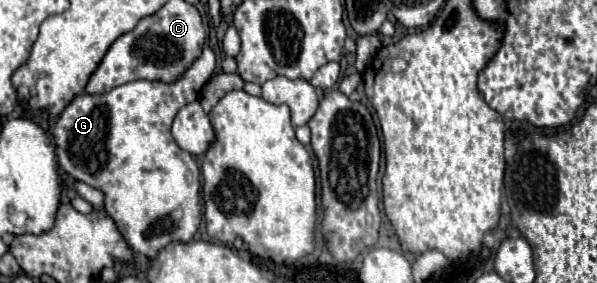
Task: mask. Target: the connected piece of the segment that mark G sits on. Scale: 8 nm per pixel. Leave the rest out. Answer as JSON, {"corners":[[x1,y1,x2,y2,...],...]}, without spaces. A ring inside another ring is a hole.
{"corners":[[204,46,200,58,194,60,192,66,186,68,186,72,180,74,180,78,176,78,174,82,134,80,106,94,80,94,72,100,72,104,68,104,68,108,60,114,58,122,54,124,52,142,56,146,56,158,60,168,70,178,104,192,106,214,116,222,128,246,148,258,156,256,156,252,172,240,188,242,198,232,202,220,200,168,192,154,184,152,172,140,170,126,176,112,184,104,198,100,200,90,210,80,215,67,215,53,209,46]]}

